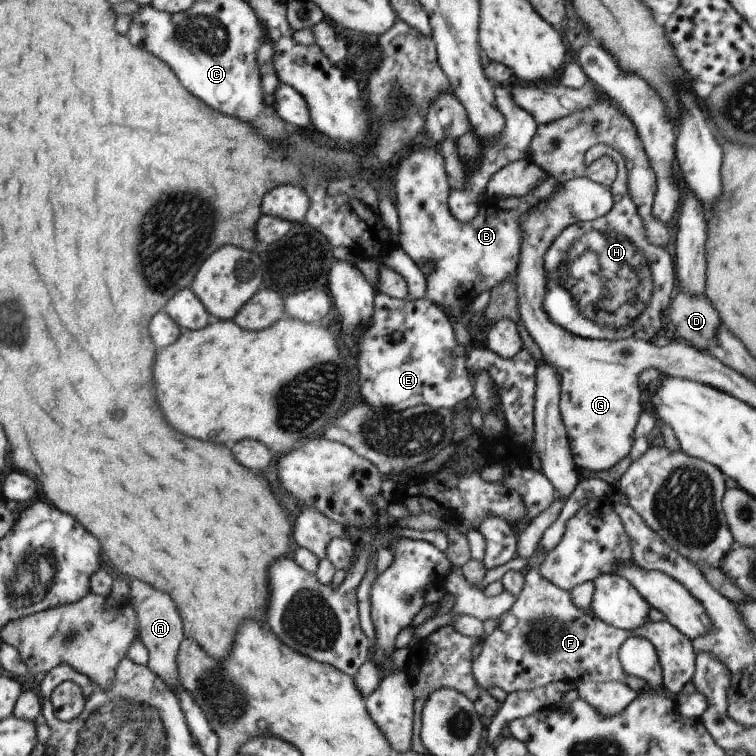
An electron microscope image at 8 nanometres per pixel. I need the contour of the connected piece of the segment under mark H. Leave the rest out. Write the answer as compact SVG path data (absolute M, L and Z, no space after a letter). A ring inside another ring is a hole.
M623 173L615 174L609 186L613 200L611 210L597 220L563 228L543 254L546 293L542 308L551 322L581 338L625 339L625 330L631 330L634 338L649 341L661 328L661 309L668 308L671 292L676 289L673 258L666 248L649 244L627 192L626 177L622 178ZM605 326L627 328L607 330Z

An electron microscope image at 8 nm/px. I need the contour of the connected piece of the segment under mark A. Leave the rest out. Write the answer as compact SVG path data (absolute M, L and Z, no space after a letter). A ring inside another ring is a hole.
M131 580L130 589L131 594L128 601L138 614L140 639L149 649L150 659L147 665L165 684L168 684L173 694L179 696L179 688L184 686L181 683L178 656L180 646L187 637L179 610L169 594L159 592L141 580Z

